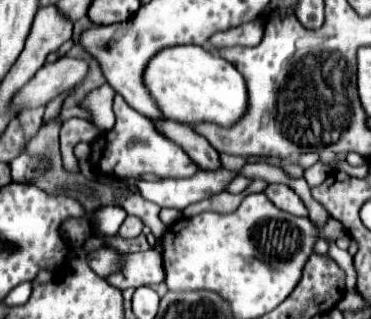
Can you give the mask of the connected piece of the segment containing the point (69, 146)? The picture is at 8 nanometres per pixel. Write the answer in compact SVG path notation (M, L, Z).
M71 118L61 126L61 156L63 156L63 168L67 172L79 174L79 162L73 156L73 146L79 142L93 142L93 138L99 136L99 130L83 120L83 118Z

